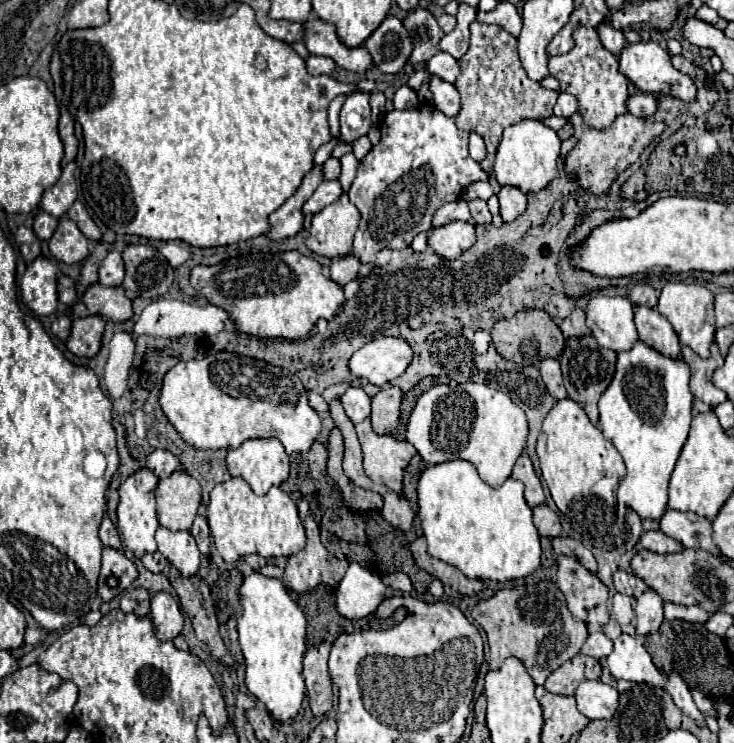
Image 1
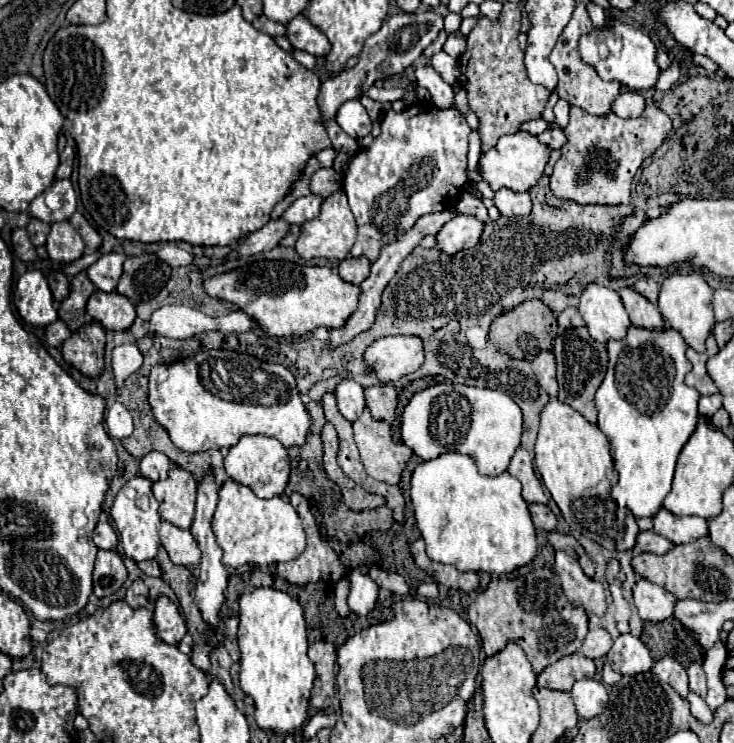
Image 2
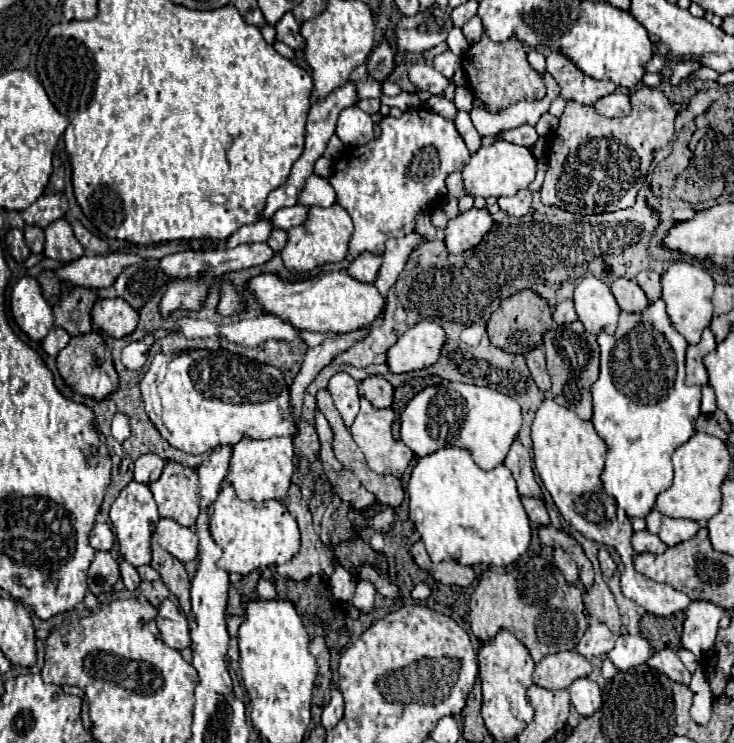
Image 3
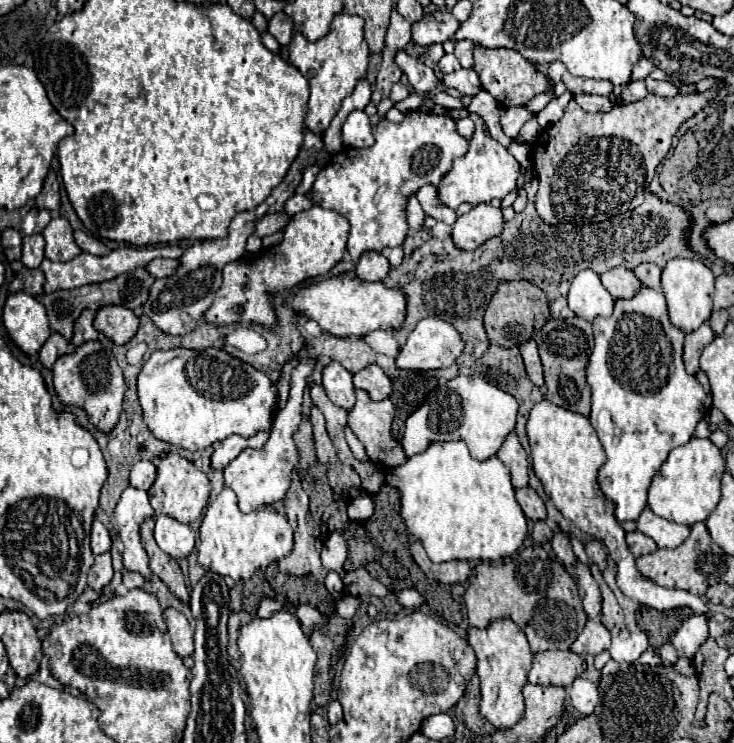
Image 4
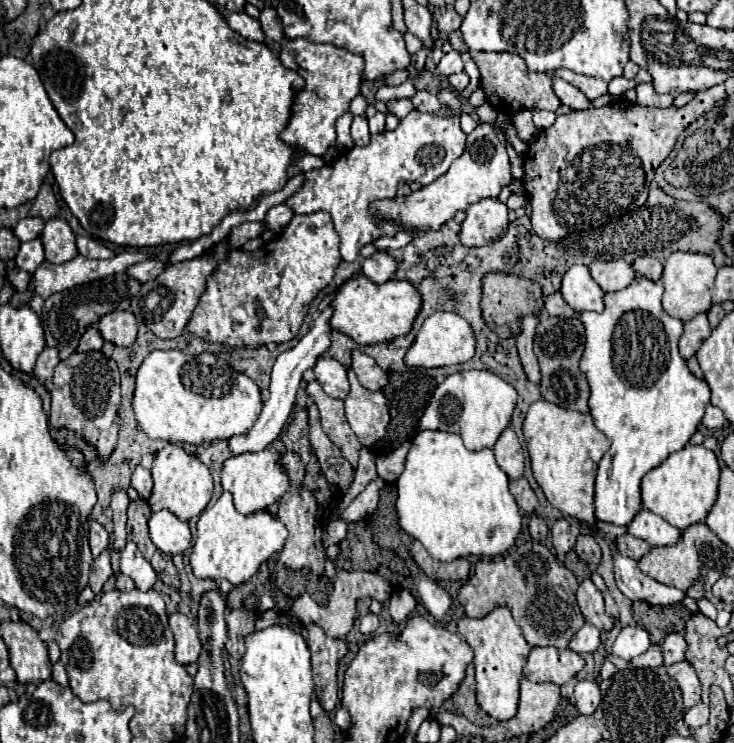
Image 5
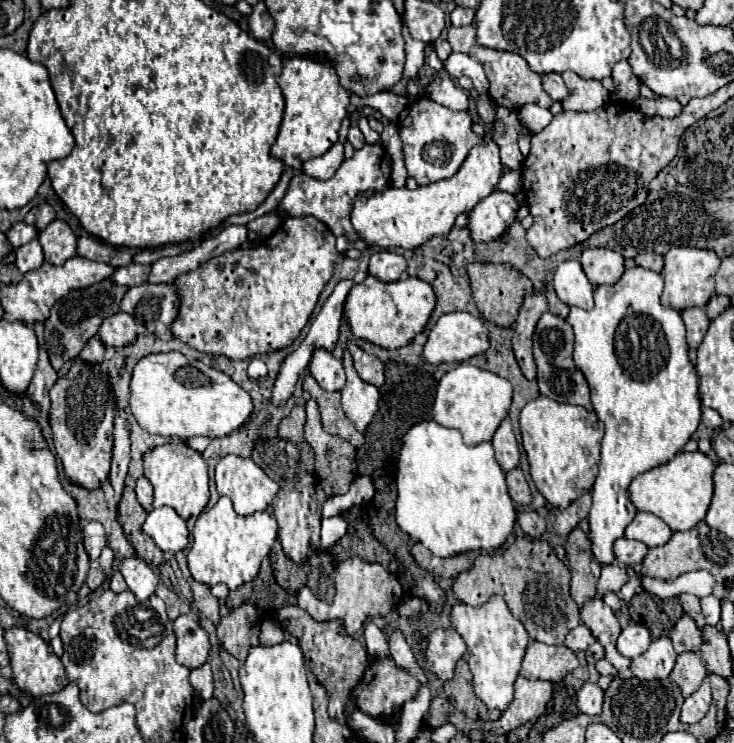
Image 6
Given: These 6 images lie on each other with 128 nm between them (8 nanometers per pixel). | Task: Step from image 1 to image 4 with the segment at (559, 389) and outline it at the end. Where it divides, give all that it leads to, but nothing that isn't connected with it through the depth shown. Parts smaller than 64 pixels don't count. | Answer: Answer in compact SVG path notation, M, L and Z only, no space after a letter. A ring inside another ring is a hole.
M528 340L526 344L522 344L522 346L520 346L520 354L522 354L522 358L524 358L528 378L530 378L542 392L546 392L544 376L542 376L542 362L540 362L540 356L538 356L536 342L534 342L534 340Z

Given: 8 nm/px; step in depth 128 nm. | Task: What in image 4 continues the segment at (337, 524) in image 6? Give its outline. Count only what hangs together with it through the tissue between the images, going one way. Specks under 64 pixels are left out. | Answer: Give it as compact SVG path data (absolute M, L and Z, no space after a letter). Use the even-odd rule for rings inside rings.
M436 442L426 452L410 456L404 466L389 470L386 484L402 492L402 518L408 530L422 542L428 558L436 564L448 560L498 560L512 556L524 542L528 524L522 508L516 502L510 470L496 458L478 462L470 456L464 442ZM368 494L352 500L348 504L348 516L354 520L354 522L364 522L372 516L374 512L374 504L372 504L372 498Z

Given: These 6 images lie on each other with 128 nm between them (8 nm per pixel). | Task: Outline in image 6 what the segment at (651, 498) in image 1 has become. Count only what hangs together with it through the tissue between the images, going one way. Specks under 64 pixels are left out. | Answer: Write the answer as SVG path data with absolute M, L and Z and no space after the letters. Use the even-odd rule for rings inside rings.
M634 266L624 272L624 276L612 286L598 286L594 292L594 310L570 308L568 322L574 328L574 362L586 376L590 384L590 400L598 420L604 422L602 438L602 462L592 488L592 508L590 508L590 534L594 558L600 564L612 564L614 552L612 544L616 538L624 536L626 526L636 516L636 508L630 500L628 486L630 482L656 466L672 460L700 424L700 392L698 392L698 374L688 360L686 330L682 316L660 304L660 294L664 280L660 274Z

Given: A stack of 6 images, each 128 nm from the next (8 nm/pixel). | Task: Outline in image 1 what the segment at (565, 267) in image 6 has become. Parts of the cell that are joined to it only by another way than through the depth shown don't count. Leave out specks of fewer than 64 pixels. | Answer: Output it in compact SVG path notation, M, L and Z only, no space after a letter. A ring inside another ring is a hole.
M594 296L586 310L586 324L596 342L614 352L628 350L638 340L632 302L624 296Z

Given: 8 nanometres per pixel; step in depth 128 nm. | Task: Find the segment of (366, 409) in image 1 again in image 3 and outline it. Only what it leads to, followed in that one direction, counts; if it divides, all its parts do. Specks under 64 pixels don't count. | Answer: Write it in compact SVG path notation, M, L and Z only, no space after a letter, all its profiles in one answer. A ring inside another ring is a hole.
M338 372L330 378L328 392L332 394L336 408L338 408L340 416L344 418L344 424L352 426L352 422L354 422L358 410L360 410L360 406L358 406L360 396L358 396L356 380L346 372Z

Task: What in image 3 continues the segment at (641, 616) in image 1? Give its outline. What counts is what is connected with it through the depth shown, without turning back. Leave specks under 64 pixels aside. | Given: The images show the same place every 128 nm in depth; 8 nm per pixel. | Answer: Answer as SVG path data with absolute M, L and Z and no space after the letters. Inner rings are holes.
M626 566L622 574L622 594L654 616L672 616L690 604L690 598L672 586L658 584L639 574L634 566Z

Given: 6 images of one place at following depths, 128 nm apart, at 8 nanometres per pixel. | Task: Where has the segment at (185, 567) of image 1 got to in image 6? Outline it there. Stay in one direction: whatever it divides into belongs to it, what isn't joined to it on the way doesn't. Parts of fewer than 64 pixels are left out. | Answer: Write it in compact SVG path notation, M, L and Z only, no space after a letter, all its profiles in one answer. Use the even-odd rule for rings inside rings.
M170 506L154 508L152 512L148 512L144 532L156 542L162 552L176 554L188 546L190 532L186 528L186 522Z

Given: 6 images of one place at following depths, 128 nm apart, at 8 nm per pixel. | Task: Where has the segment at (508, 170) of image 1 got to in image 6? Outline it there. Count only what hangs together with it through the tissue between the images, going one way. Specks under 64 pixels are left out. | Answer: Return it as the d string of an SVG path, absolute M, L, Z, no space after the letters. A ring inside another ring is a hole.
M486 134L482 138L482 142L476 144L476 148L472 148L472 152L468 154L468 160L464 160L464 164L458 168L458 172L448 180L438 180L438 182L432 182L428 186L418 186L416 190L388 188L388 190L382 190L382 192L358 194L356 200L354 200L354 210L352 210L352 224L358 232L358 236L368 242L368 246L378 246L378 248L400 246L400 248L412 250L412 248L428 242L432 236L448 234L452 230L458 214L470 212L482 198L490 196L496 190L500 176L502 176L500 150L498 150L498 144L494 142L494 138L490 134Z

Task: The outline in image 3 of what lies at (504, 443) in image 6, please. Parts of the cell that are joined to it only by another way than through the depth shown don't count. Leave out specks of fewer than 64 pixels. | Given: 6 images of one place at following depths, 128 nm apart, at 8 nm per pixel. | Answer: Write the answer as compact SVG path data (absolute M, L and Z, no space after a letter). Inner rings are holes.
M514 440L514 444L510 446L510 452L508 452L506 460L504 460L504 466L512 472L516 484L518 484L520 496L542 498L542 490L540 490L538 482L534 480L532 458L530 458L528 450L520 444L520 440Z

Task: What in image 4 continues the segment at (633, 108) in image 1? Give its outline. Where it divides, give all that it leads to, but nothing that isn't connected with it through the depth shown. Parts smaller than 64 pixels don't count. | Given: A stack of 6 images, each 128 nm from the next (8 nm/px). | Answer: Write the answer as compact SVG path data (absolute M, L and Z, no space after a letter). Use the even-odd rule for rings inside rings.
M580 94L574 96L574 100L586 110L586 112L610 112L614 108L614 102L606 96L590 96L590 94Z

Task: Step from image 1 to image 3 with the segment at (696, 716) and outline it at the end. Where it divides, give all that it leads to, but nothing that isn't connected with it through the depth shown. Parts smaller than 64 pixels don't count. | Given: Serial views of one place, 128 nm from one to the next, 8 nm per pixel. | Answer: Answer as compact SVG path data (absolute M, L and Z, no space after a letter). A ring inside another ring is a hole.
M662 650L662 652L652 654L652 658L648 660L648 666L666 674L674 682L690 684L690 678L692 678L690 672L686 670L686 666L680 662L680 658L672 650Z

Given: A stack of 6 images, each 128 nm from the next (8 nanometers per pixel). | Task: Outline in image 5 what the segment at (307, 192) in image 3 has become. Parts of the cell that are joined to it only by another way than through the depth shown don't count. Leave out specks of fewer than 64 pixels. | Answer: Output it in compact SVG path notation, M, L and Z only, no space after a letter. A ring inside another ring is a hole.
M278 204L278 206L274 206L274 208L268 210L264 222L266 222L268 230L278 232L278 230L284 230L284 226L292 220L292 216L294 216L292 208L288 208L286 204Z

